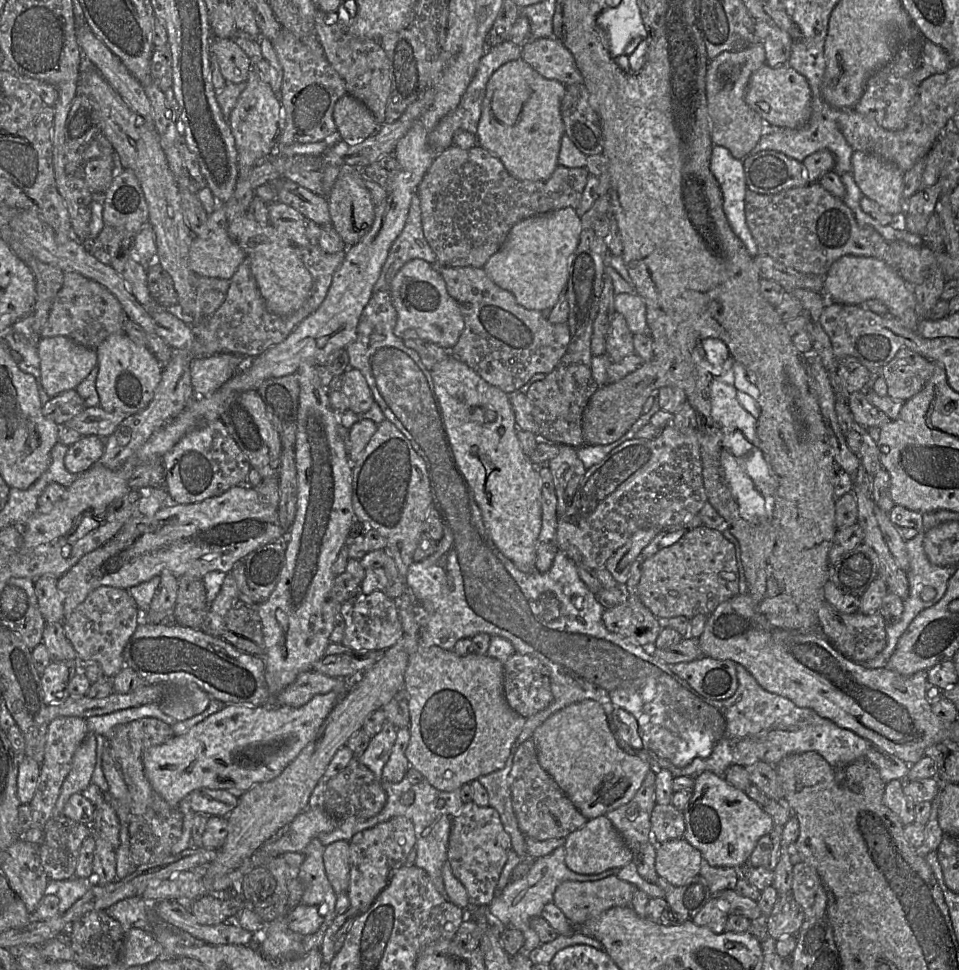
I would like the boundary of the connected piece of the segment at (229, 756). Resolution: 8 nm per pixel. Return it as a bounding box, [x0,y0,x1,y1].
[143,691,340,807]

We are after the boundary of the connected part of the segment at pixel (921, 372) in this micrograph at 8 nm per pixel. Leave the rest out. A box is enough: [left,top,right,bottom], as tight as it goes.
[879,348,934,401]

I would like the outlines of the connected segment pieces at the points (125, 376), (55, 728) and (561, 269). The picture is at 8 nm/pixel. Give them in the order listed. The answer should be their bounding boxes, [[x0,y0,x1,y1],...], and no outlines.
[[96,333,163,416],[31,716,89,830],[483,207,581,312]]

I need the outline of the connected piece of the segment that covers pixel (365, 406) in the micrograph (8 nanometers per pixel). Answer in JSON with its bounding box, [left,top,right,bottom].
[341,367,374,415]

